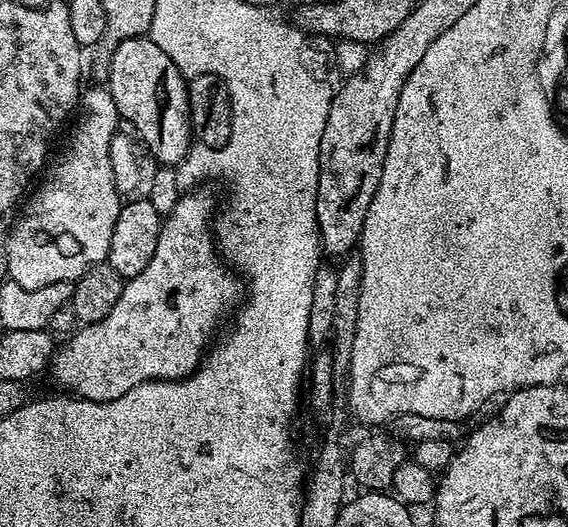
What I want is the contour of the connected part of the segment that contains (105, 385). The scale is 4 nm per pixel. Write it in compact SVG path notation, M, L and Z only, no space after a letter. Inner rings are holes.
M193 189L182 194L171 213L164 216L159 245L155 245L155 253L147 269L143 269L143 273L134 279L124 280L119 301L115 301L115 309L111 309L103 321L78 326L62 342L65 344L62 347L60 344L54 350L51 364L53 379L59 386L69 390L66 392L78 399L106 403L123 397L123 393L135 389L135 385L143 385L152 379L185 379L201 366L211 340L218 334L217 326L221 318L225 314L228 316L243 299L242 280L223 262L215 242L215 231L211 226L215 215L213 199L201 190Z

